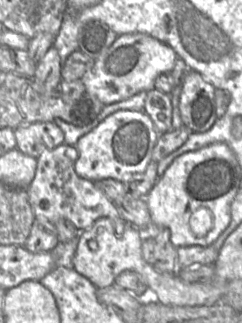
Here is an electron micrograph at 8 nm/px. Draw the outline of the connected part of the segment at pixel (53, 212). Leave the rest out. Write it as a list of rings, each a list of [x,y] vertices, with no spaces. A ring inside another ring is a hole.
[[[63,143],[52,150],[43,152],[37,158],[35,177],[26,188],[35,217],[46,217],[53,223],[59,218],[66,218],[72,221],[80,231],[90,228],[96,220],[105,217],[113,222],[116,233],[122,234],[125,228],[129,225],[128,222],[119,214],[114,202],[98,189],[93,181],[86,180],[76,173],[74,165],[78,156],[79,152],[75,146]]]

